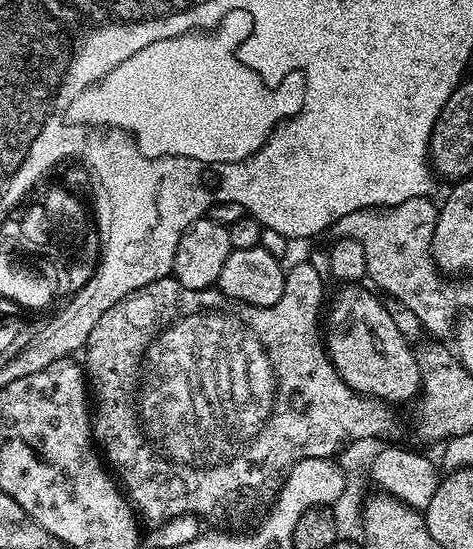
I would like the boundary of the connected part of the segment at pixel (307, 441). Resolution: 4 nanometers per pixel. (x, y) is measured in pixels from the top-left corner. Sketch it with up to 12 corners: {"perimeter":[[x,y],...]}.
{"perimeter":[[324,275],[268,307],[158,279],[85,348],[148,528],[227,529],[297,461],[383,439]]}

